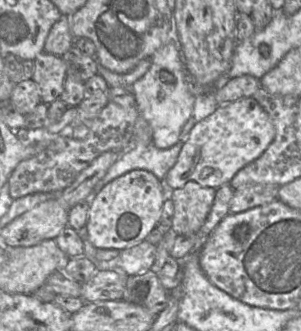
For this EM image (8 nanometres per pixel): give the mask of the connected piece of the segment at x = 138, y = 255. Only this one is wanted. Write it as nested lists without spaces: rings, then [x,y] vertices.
[[[143,240],[136,245],[120,251],[117,258],[110,261],[95,262],[98,269],[119,269],[123,273],[136,275],[148,271],[155,261],[156,246]]]

